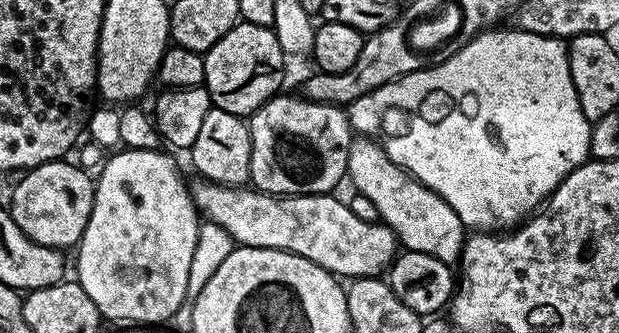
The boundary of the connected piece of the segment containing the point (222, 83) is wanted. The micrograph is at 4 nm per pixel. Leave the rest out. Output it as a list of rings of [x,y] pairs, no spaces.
[[[243,22],[235,24],[210,50],[203,53],[206,78],[203,87],[208,89],[213,105],[235,116],[251,117],[263,104],[281,91],[284,84],[286,57],[278,38],[271,28]]]

